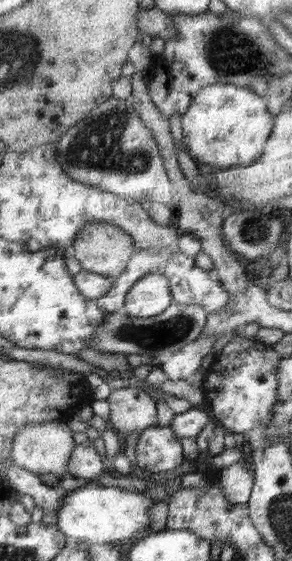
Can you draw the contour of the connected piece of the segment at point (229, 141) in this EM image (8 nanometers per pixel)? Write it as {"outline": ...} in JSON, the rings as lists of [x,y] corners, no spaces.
{"outline":[[[211,84],[203,88],[193,100],[192,107],[181,118],[183,148],[196,161],[209,164],[214,170],[229,170],[239,166],[249,166],[264,154],[269,135],[272,134],[273,116],[267,112],[267,106],[261,96],[235,84]]]}

